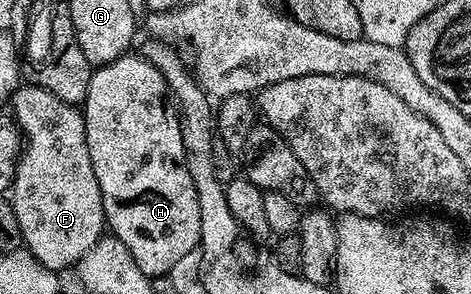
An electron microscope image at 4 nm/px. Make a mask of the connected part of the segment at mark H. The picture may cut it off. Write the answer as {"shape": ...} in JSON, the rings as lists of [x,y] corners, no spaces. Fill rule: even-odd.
{"shape":[[[129,53],[93,70],[82,110],[86,149],[90,149],[90,165],[94,165],[98,189],[102,189],[107,230],[130,249],[145,275],[168,275],[174,264],[200,242],[198,193],[194,193],[190,169],[186,169],[180,117],[175,102],[170,98],[168,82],[143,54]]]}

